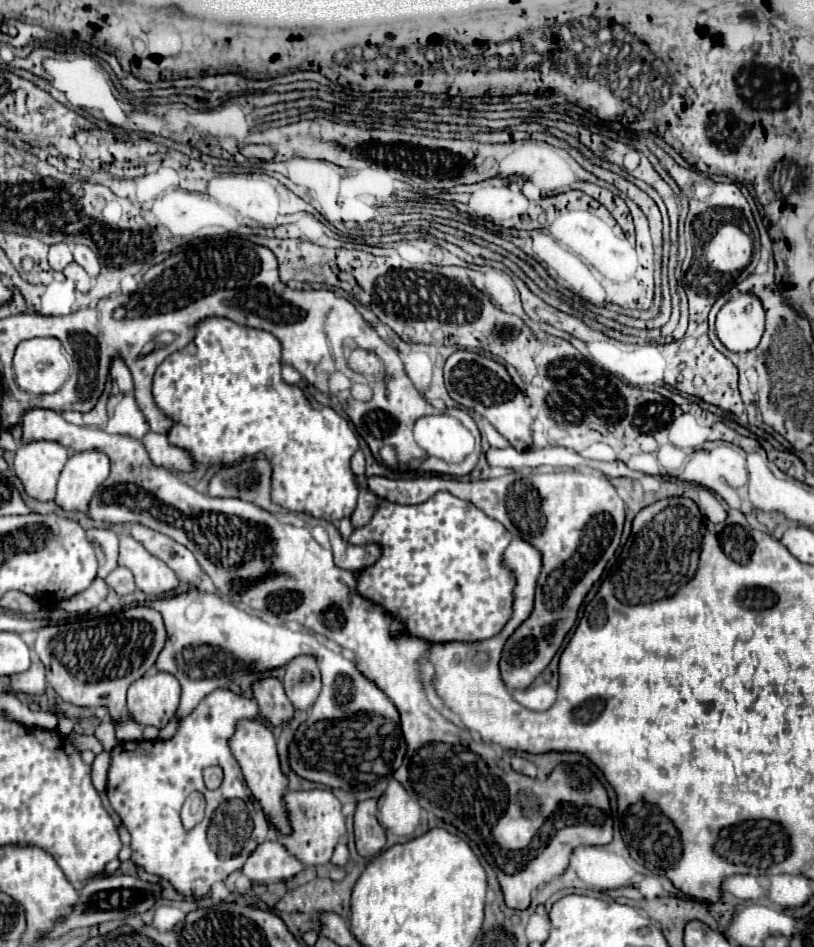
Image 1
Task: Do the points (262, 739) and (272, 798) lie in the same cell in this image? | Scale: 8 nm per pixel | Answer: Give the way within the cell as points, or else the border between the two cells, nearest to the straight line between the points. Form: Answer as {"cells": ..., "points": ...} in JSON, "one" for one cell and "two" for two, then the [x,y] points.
{"cells":"one","points":[[269,782],[273,792]]}

